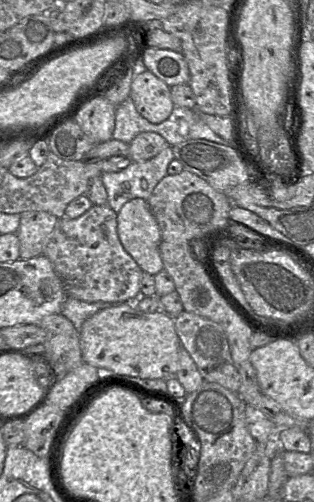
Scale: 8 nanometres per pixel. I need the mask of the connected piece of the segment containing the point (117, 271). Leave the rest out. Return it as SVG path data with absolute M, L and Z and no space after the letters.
M94 205L76 219L58 219L43 255L51 261L67 298L120 304L140 294L143 272L123 248L117 233L117 213L108 205Z

